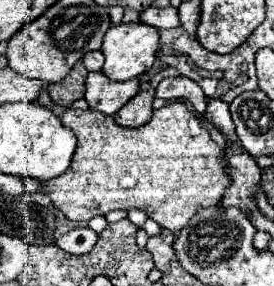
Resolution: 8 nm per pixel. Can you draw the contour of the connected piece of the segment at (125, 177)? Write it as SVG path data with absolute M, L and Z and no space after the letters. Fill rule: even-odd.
M171 101L161 109L155 109L149 123L139 129L127 129L115 123L113 117L99 111L65 109L61 115L65 127L77 137L77 151L69 171L61 177L45 181L43 191L51 197L53 205L59 207L71 221L89 221L97 215L107 215L115 209L143 209L153 221L169 231L181 231L199 213L199 209L215 207L221 203L225 189L231 185L227 175L227 159L223 149L211 139L203 121L183 101Z

